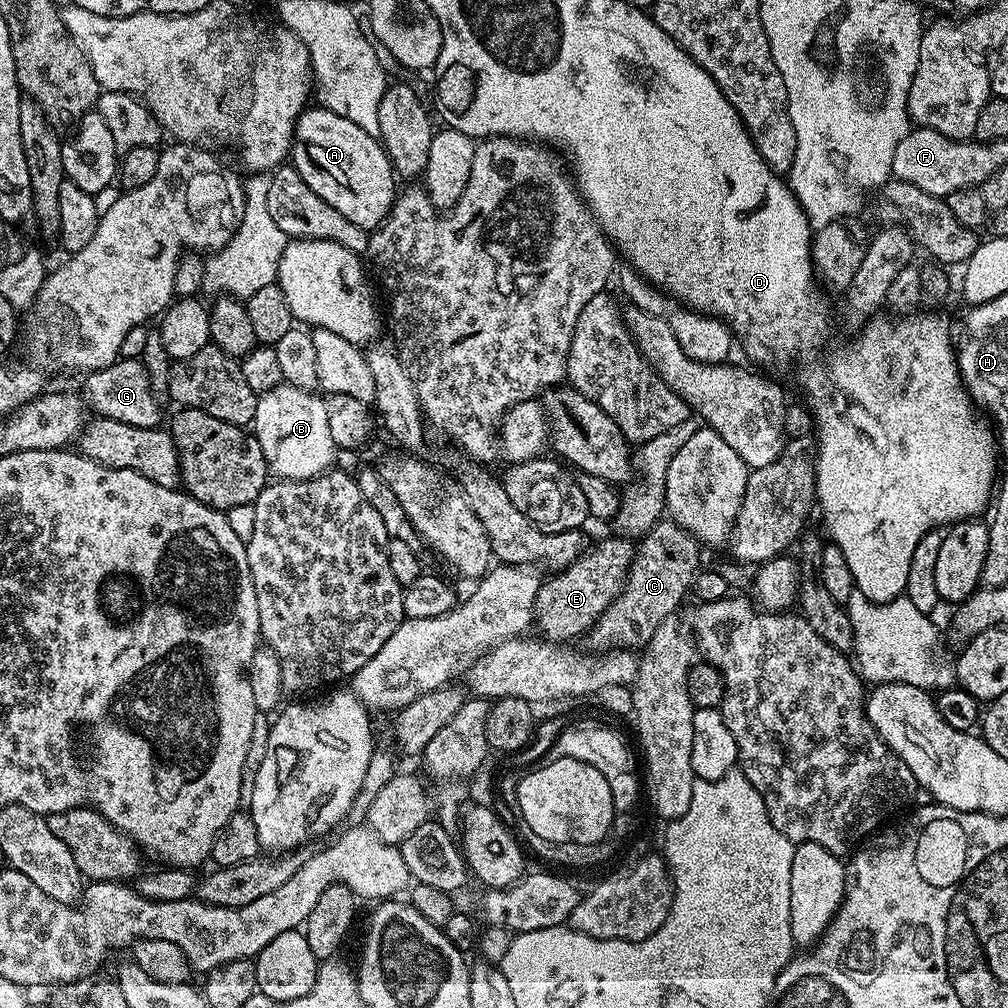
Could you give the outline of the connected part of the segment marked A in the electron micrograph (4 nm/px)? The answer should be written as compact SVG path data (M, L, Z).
M309 106L300 115L296 123L296 133L292 139L290 164L296 169L302 182L306 182L306 186L310 186L310 190L314 190L318 198L322 198L322 202L334 206L334 210L350 218L354 226L362 226L369 230L379 228L388 216L392 203L396 201L398 195L398 187L396 188L398 177L392 170L392 163L386 154L384 145L377 137L362 130L361 126L356 126L354 122L342 118L340 114L332 113L328 108Z

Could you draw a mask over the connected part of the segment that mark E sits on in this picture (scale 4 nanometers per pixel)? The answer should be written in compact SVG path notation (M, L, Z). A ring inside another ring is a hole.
M616 538L618 540L604 540L601 542L597 548L589 547L587 551L585 551L580 557L575 560L573 564L569 564L567 568L557 571L555 574L549 575L552 576L543 581L540 586L540 590L536 595L536 611L534 613L534 624L535 627L538 629L540 627L539 635L541 637L547 638L549 641L552 642L572 642L568 640L572 640L575 636L583 637L589 629L596 624L596 619L599 618L601 614L606 611L606 609L610 606L610 602L614 602L614 598L620 591L624 588L624 582L628 578L628 571L630 570L630 566L632 565L632 560L634 557L634 544L631 539L628 538Z

